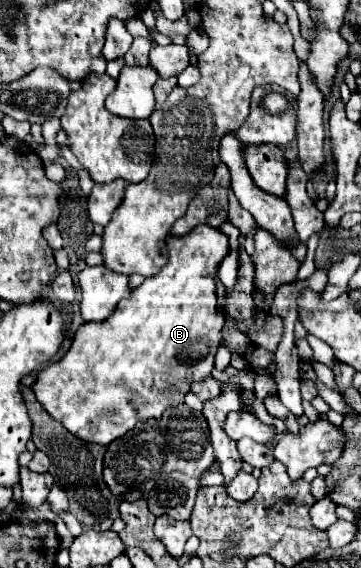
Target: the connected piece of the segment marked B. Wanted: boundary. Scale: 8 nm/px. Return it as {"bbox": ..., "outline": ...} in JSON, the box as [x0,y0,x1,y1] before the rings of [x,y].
{"bbox":[31,225,227,445],"outline":[[[197,225],[185,237],[171,235],[167,239],[165,267],[133,289],[131,297],[123,299],[105,321],[83,323],[75,331],[69,351],[37,375],[31,389],[43,409],[75,437],[87,443],[109,445],[113,439],[133,429],[137,421],[161,417],[167,407],[183,403],[191,383],[203,381],[211,375],[213,359],[221,341],[225,319],[217,313],[213,277],[227,253],[227,235],[207,225]]]}

